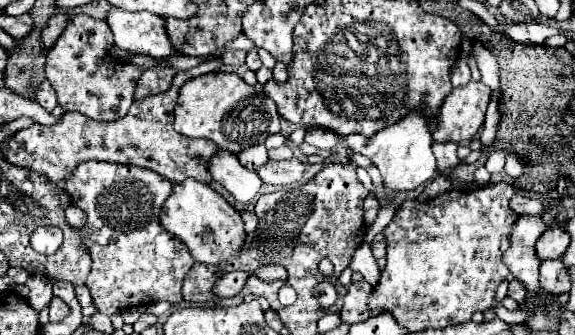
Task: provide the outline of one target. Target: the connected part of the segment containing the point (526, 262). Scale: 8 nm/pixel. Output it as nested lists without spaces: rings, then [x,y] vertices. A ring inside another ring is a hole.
[[[529,214],[519,216],[511,226],[509,234],[511,246],[503,254],[505,266],[517,280],[521,280],[527,286],[529,294],[533,294],[533,290],[539,290],[541,260],[537,258],[535,242],[543,232],[545,232],[545,222],[541,220],[541,216],[529,216]]]

